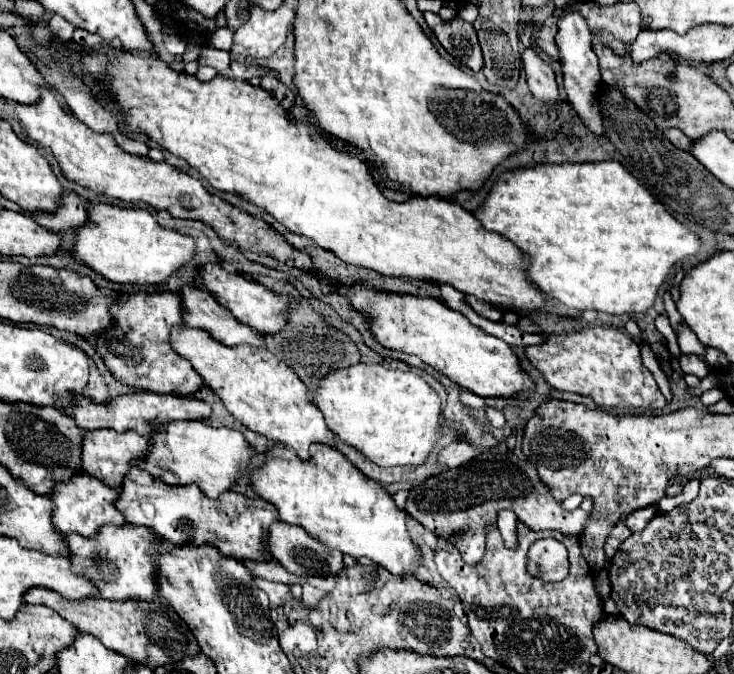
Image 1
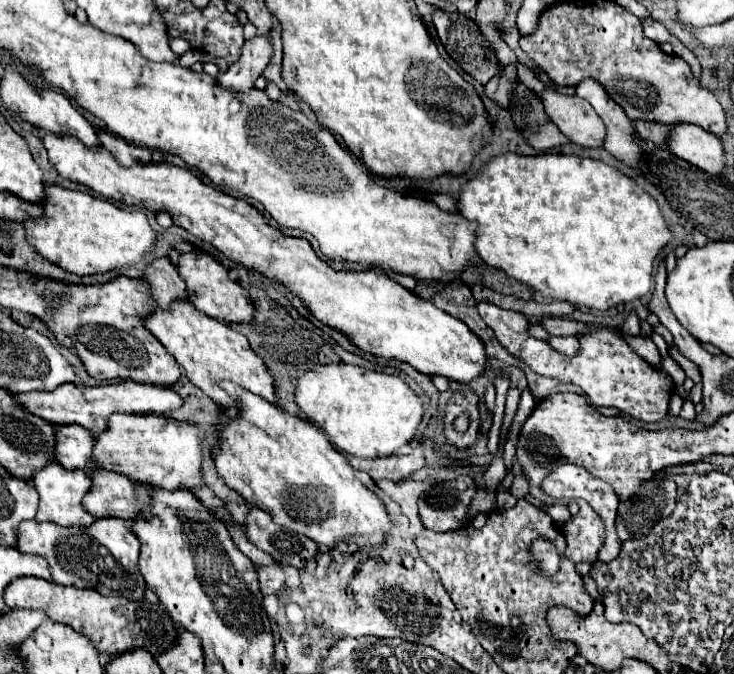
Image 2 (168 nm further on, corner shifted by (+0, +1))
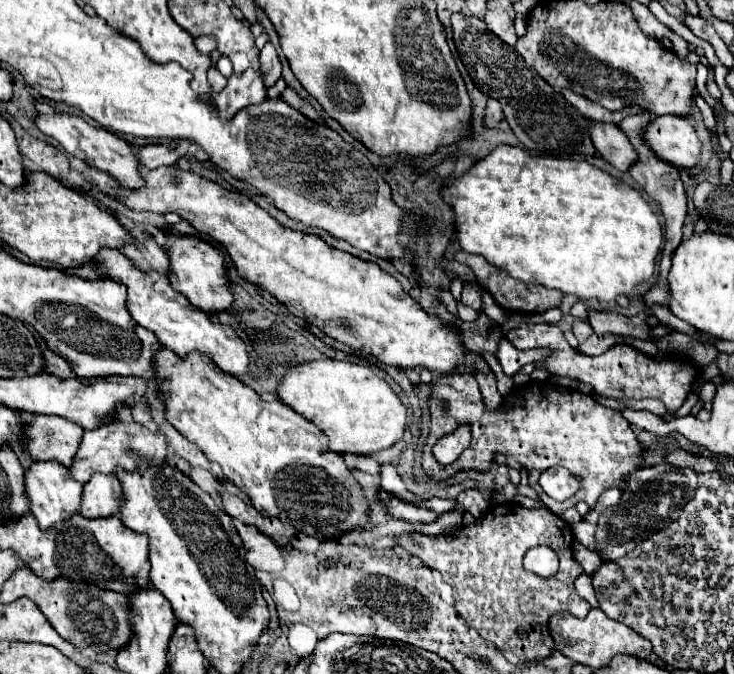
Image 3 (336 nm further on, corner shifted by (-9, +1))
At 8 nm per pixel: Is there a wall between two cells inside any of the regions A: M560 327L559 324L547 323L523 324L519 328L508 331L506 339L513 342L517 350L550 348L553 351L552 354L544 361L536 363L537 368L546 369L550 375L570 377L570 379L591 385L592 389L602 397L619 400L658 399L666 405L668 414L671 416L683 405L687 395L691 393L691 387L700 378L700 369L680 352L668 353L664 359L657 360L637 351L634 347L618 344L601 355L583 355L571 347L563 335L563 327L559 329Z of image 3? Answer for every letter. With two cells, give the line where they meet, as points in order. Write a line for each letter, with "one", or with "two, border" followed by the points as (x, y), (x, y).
A: one

